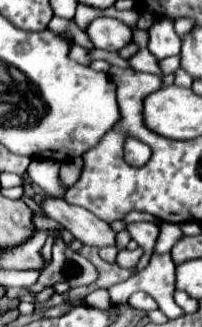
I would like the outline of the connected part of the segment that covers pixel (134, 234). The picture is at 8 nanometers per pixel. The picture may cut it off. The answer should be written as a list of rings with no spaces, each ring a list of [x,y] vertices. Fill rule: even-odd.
[[[131,222],[131,224],[125,226],[125,230],[129,232],[131,240],[135,240],[141,248],[145,248],[145,254],[143,254],[143,258],[139,260],[139,266],[137,266],[137,270],[141,270],[141,268],[145,268],[147,262],[149,262],[149,256],[151,256],[151,252],[153,252],[155,240],[157,240],[157,236],[159,236],[159,228],[157,228],[155,224],[151,224],[151,222]]]

